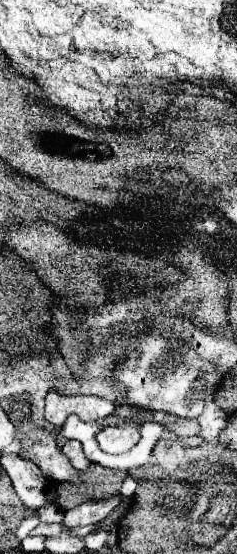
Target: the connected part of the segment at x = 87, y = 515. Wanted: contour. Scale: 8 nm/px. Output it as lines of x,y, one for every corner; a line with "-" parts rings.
111,495
101,501
85,501
73,509
65,511
63,525
83,527
83,525
97,524
99,521
103,521
119,503
121,503
119,495

